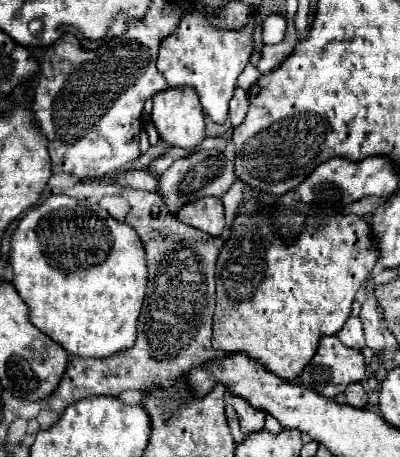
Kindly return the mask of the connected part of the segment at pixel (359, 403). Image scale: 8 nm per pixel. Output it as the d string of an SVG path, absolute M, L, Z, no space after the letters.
M350 383L344 391L346 395L346 403L354 405L354 407L366 407L368 405L368 395L362 387L362 383Z

